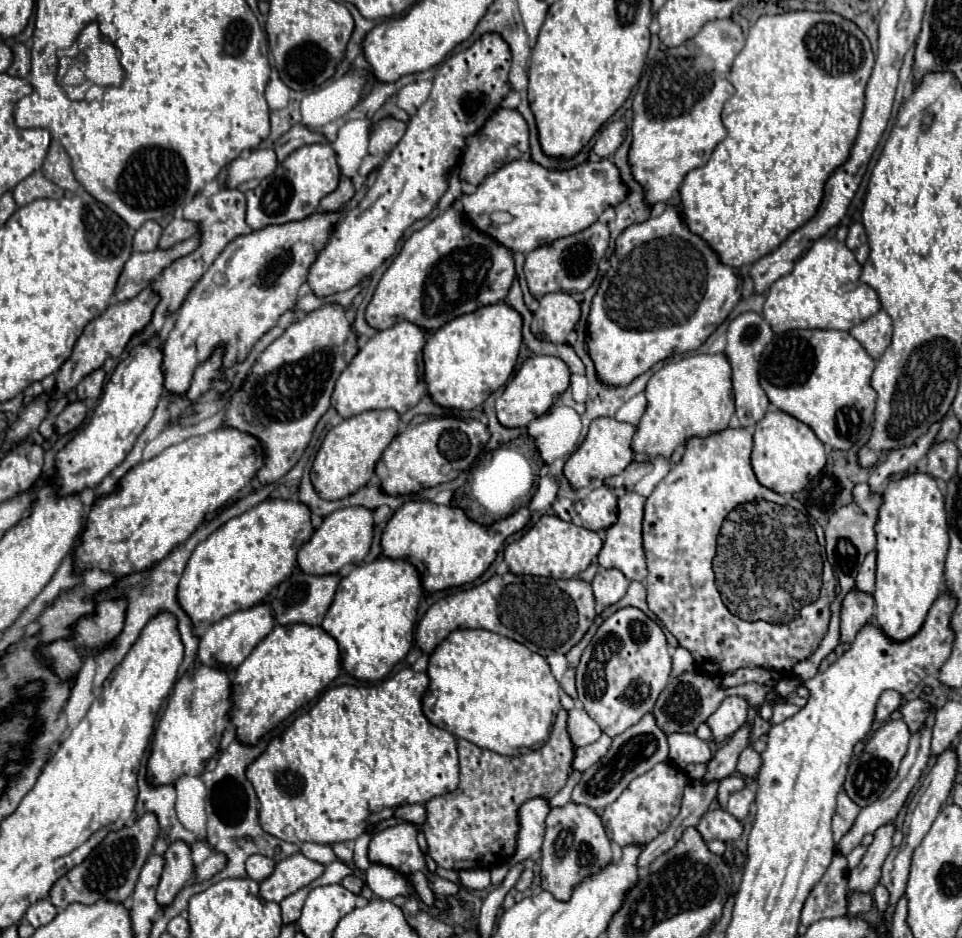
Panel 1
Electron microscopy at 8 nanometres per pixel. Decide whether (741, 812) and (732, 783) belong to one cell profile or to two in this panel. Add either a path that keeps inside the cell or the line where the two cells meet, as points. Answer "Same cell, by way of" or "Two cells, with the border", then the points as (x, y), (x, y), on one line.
Two cells, with the border (726, 809), (730, 796), (734, 792), (738, 792), (738, 790), (742, 790), (742, 788), (745, 788), (749, 785)

